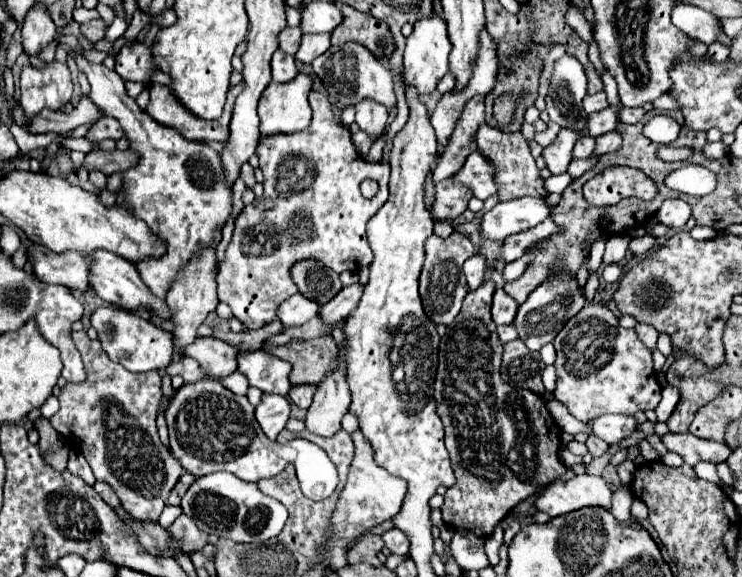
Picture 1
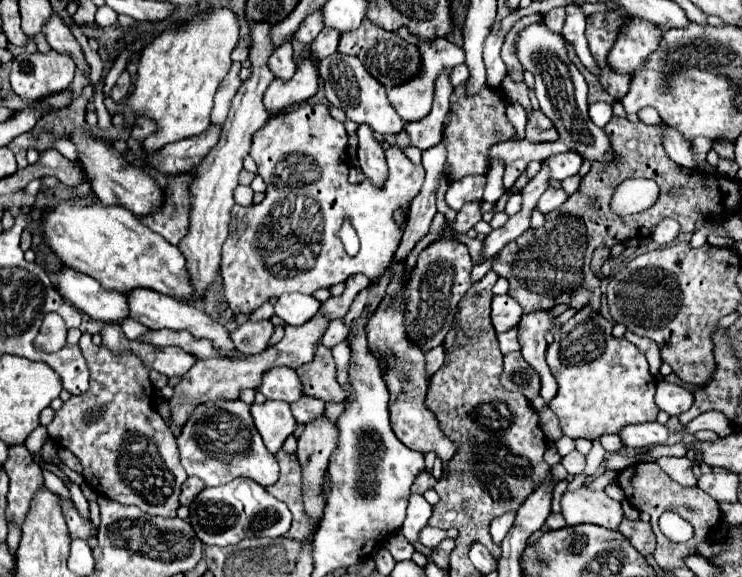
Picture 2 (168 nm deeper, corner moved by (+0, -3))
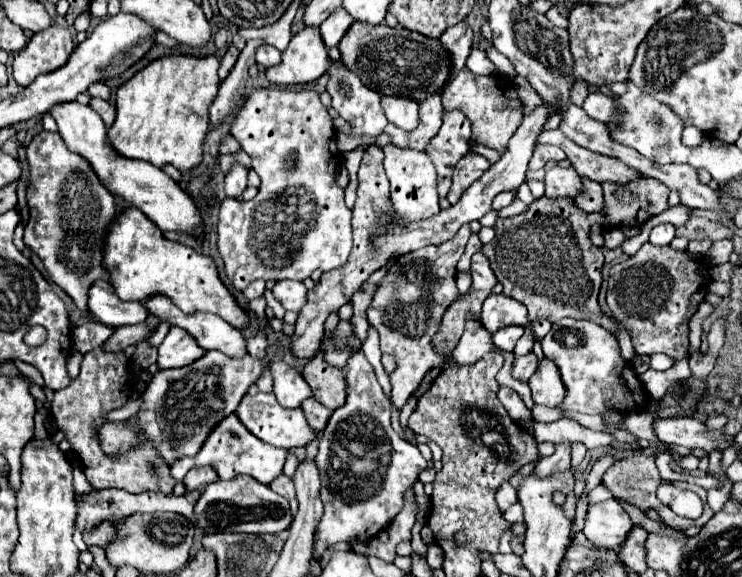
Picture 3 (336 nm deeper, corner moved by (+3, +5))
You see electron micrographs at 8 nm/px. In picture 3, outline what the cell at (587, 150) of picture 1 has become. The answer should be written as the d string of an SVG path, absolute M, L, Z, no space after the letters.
M538 144L528 166L530 166L530 170L538 170L538 168L544 168L544 164L546 164L548 160L560 162L560 160L564 160L564 158L566 158L566 154L562 152L562 148L550 146L550 144Z

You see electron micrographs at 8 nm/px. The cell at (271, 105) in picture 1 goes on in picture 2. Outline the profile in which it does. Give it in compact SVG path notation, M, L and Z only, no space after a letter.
M305 52L303 62L297 66L297 72L291 80L279 80L275 78L263 98L263 104L271 116L281 114L285 108L293 104L301 104L303 100L309 100L311 96L317 94L319 82L317 82L317 62L309 52Z

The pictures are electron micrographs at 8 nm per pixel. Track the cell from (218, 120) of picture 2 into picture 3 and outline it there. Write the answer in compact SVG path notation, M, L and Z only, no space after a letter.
M230 46L230 48L226 50L226 54L224 54L224 60L222 60L222 66L220 66L220 78L222 78L222 80L228 76L230 68L236 64L236 60L238 60L238 54L240 54L240 50L238 50L236 46Z

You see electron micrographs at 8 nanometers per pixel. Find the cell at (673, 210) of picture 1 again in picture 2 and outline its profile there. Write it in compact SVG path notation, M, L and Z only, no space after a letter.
M663 218L661 224L657 224L655 232L651 234L651 238L661 246L675 242L677 236L679 236L679 222L673 218Z

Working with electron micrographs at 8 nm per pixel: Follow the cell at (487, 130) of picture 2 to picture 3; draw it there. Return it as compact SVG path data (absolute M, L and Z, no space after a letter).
M462 68L454 80L450 80L442 92L444 110L462 110L472 122L472 138L480 144L504 152L510 136L516 132L524 116L524 102L520 100L514 84L504 80L504 84L494 76L476 76L468 68Z

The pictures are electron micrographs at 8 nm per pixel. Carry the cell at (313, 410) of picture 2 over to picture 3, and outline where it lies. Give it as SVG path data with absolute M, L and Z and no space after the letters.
M310 398L310 400L304 400L302 402L302 410L306 414L306 420L308 424L316 430L316 432L322 432L330 420L330 410L326 406L322 406L316 398Z

